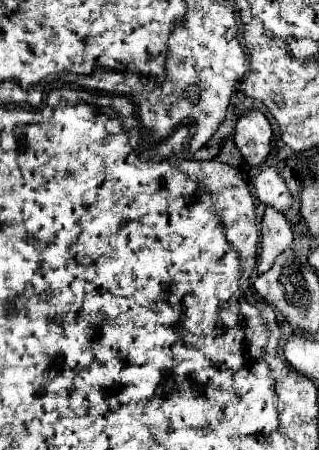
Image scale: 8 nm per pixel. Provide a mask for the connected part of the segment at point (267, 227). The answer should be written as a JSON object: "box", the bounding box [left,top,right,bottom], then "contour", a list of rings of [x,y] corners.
{"box":[257,207,293,273],"contour":[[[267,207],[261,221],[261,251],[257,259],[257,271],[265,273],[267,269],[271,269],[275,257],[283,249],[291,247],[291,241],[293,241],[291,225],[283,217],[283,213]]]}

